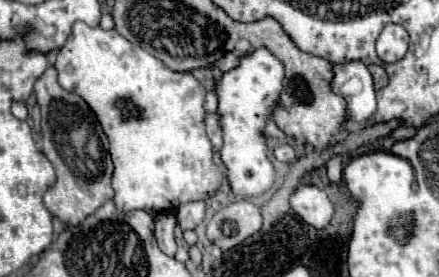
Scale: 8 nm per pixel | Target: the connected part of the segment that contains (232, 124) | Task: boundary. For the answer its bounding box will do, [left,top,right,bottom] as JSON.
[217,47,283,197]

